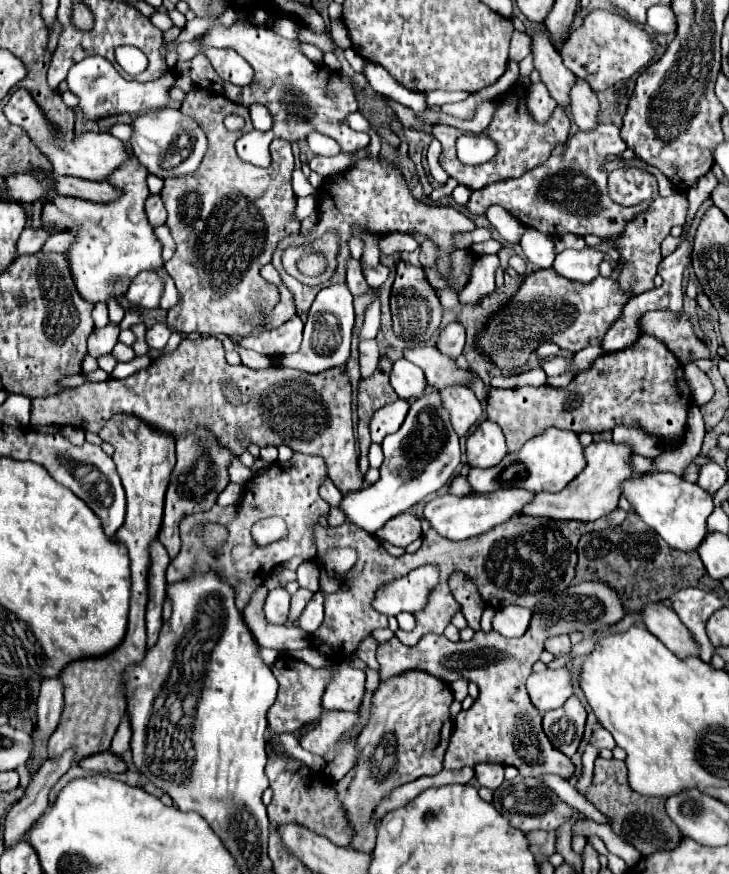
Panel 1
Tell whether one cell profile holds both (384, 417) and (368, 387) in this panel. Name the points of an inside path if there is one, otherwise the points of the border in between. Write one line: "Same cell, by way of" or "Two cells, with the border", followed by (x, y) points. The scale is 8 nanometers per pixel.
Two cells, with the border (372, 443), (369, 428), (370, 419), (379, 408), (382, 408), (385, 404), (396, 402), (398, 399)

